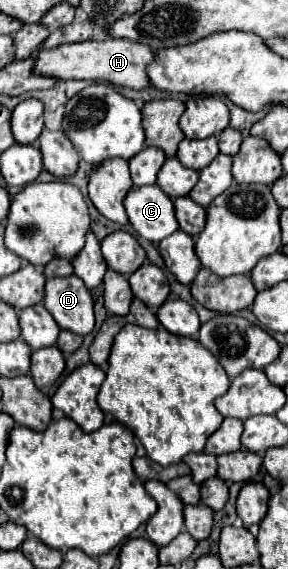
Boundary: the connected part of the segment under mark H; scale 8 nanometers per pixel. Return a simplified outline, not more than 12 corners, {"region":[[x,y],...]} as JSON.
{"region":[[107,37],[41,49],[35,69],[57,79],[143,91],[153,49]]}

